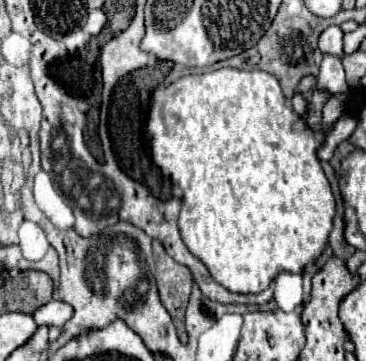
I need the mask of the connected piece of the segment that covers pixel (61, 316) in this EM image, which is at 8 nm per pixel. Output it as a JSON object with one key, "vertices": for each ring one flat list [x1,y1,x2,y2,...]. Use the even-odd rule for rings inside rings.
{"vertices":[[50,300,48,304,40,306,32,316,38,326,58,326,62,328,70,318,72,318,72,306,66,302]]}

